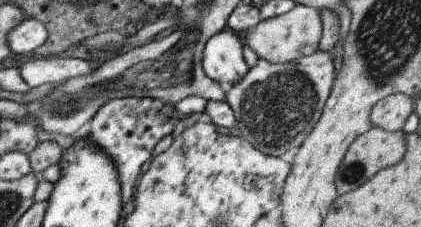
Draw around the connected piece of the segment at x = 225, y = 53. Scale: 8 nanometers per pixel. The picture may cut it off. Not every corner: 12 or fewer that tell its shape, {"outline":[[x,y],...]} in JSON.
{"outline":[[237,35],[207,39],[203,73],[230,88],[247,73]]}

